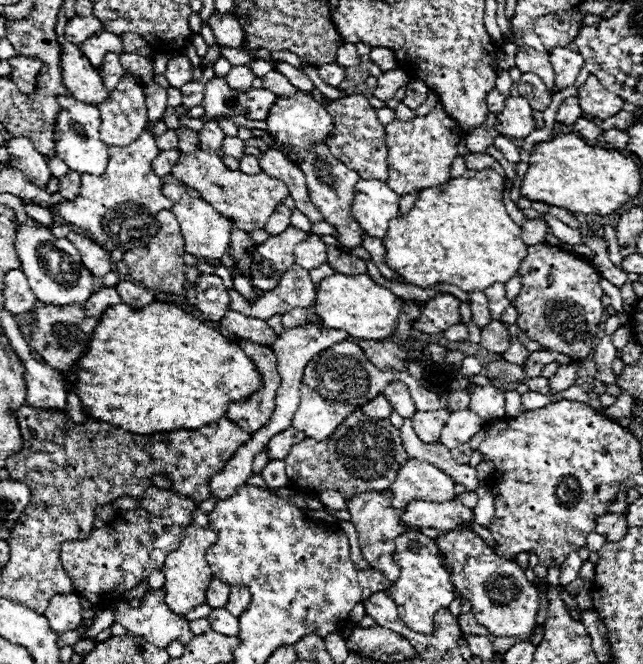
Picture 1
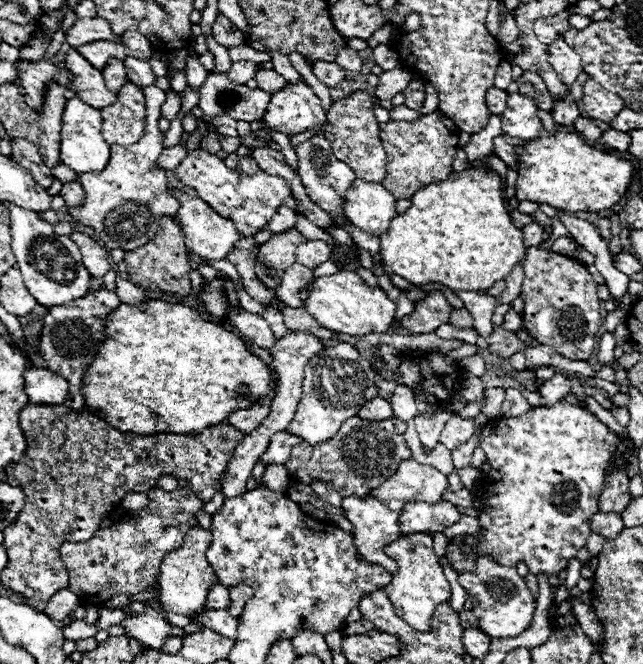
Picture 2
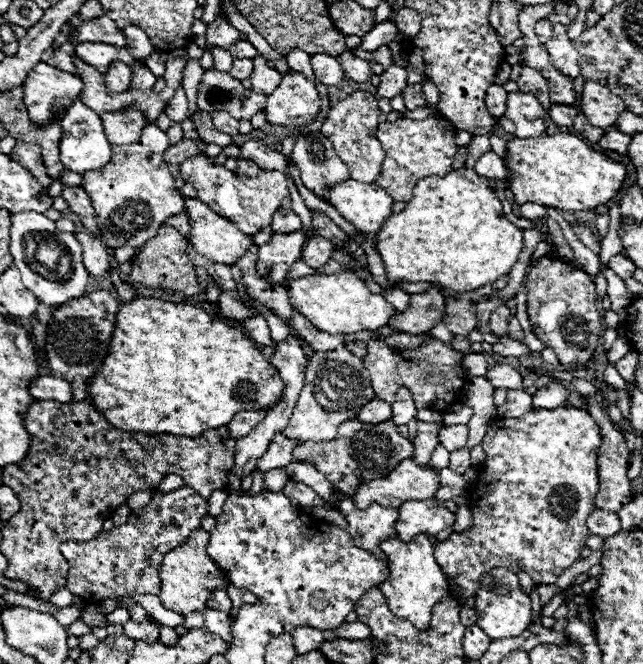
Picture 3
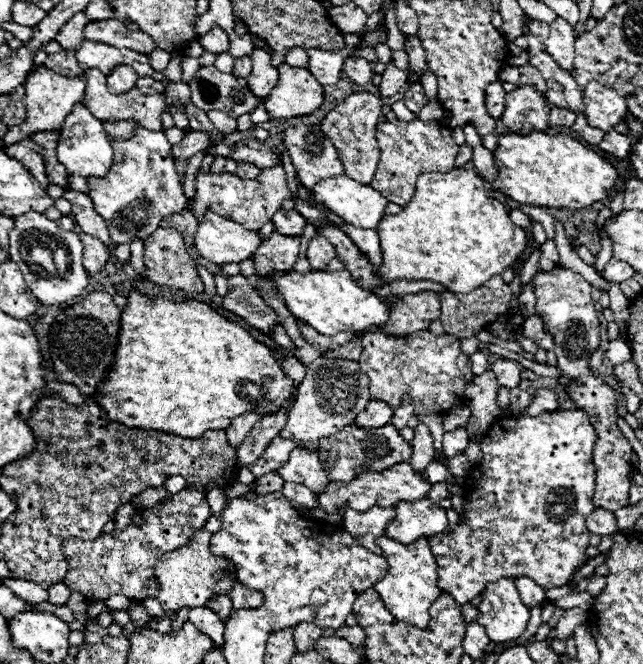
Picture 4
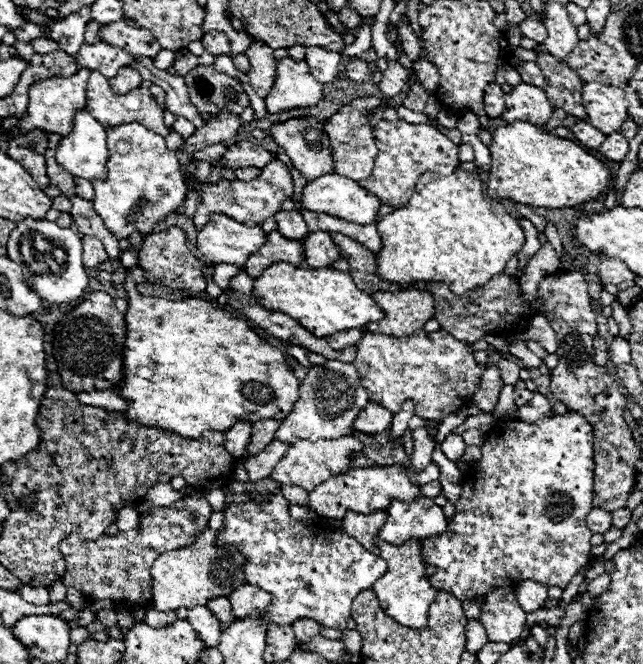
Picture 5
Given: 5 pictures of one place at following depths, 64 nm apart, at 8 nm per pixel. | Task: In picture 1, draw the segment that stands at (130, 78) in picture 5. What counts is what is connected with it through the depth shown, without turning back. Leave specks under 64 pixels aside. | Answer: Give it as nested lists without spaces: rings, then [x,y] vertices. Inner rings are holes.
[[[106,54],[104,64],[98,68],[98,72],[100,72],[102,82],[106,84],[106,88],[108,88],[110,92],[118,86],[118,82],[120,82],[122,76],[124,76],[124,68],[122,68],[120,58],[118,58],[116,54]]]

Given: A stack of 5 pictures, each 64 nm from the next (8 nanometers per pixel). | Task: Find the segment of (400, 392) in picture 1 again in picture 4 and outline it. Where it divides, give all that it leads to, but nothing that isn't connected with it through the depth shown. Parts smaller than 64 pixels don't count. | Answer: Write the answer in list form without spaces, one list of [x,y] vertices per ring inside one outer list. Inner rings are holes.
[[[406,396],[402,400],[402,404],[394,410],[394,416],[392,416],[392,426],[400,432],[402,428],[406,428],[410,416],[414,416],[414,406],[412,406],[412,400]]]

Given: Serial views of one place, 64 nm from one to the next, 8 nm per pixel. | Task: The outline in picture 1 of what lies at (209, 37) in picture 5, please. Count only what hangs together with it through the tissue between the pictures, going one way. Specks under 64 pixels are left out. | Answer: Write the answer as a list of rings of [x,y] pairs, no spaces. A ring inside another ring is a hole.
[[[218,10],[210,16],[210,26],[214,30],[216,42],[226,48],[240,48],[244,42],[244,32],[240,24],[230,14],[220,14]]]

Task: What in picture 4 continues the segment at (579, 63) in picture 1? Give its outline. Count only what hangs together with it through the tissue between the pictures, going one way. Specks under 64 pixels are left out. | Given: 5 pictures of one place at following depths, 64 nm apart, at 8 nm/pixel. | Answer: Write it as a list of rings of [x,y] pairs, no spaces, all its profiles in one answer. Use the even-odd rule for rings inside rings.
[[[558,16],[554,22],[550,22],[550,36],[546,40],[546,52],[554,58],[556,64],[562,64],[566,70],[574,70],[574,28]]]

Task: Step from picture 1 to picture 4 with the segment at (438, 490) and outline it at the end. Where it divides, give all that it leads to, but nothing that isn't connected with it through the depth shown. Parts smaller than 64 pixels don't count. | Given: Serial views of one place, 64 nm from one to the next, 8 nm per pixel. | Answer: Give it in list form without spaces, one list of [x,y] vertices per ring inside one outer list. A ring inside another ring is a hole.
[[[400,462],[382,472],[370,472],[370,474],[362,472],[350,482],[338,482],[338,480],[330,482],[322,492],[316,492],[316,500],[318,500],[318,508],[324,510],[326,514],[342,516],[346,506],[350,506],[358,512],[366,512],[372,506],[388,508],[392,504],[398,504],[398,500],[422,500],[422,496],[426,496],[428,490],[430,490],[430,484],[424,482],[420,478],[420,474],[416,470],[412,470],[412,466],[408,462]]]

